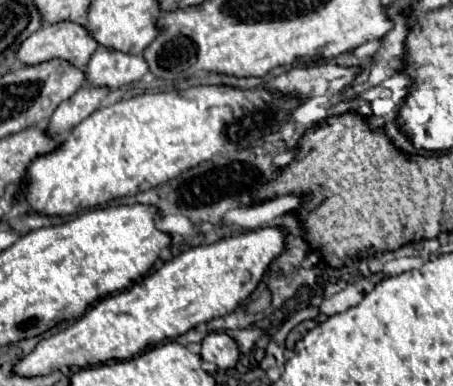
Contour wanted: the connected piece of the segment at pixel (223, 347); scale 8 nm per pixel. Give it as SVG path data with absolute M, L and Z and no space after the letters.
M211 332L203 340L201 358L215 362L219 368L233 368L239 362L239 346L225 332Z

